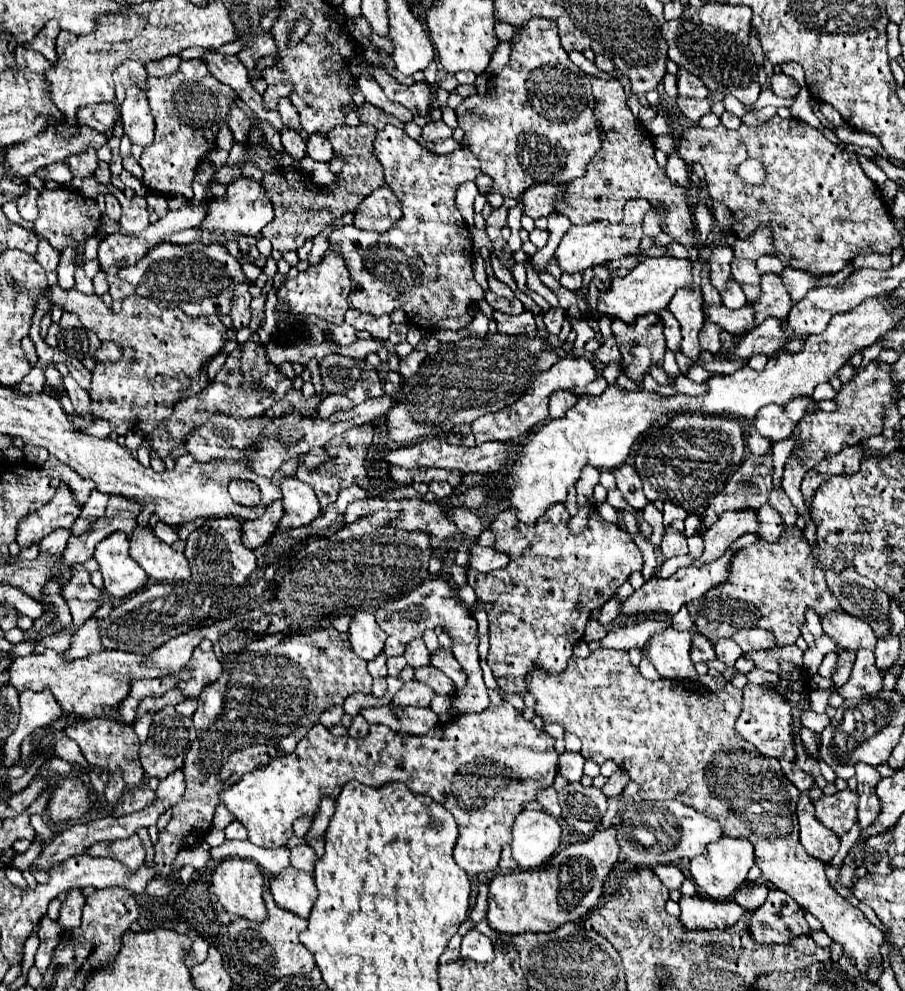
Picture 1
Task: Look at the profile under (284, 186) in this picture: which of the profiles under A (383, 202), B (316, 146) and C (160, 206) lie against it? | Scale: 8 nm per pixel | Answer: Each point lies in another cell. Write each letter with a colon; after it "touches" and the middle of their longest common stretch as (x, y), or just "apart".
A: touches (367, 196)
B: touches (330, 145)
C: apart

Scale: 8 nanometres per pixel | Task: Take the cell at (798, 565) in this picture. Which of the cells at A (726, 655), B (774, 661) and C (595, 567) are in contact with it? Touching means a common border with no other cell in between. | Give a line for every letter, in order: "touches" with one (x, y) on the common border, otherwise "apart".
A: touches (722, 638)
B: touches (786, 645)
C: apart

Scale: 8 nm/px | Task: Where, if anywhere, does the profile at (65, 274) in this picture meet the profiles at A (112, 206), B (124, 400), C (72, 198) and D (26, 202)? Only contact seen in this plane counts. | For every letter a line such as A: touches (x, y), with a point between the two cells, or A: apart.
A: apart
B: touches (63, 288)
C: touches (74, 260)
D: apart

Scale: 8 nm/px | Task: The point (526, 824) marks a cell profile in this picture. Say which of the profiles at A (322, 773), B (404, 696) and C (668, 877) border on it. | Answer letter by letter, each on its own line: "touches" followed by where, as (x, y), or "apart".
A: touches (512, 826)
B: apart
C: apart

